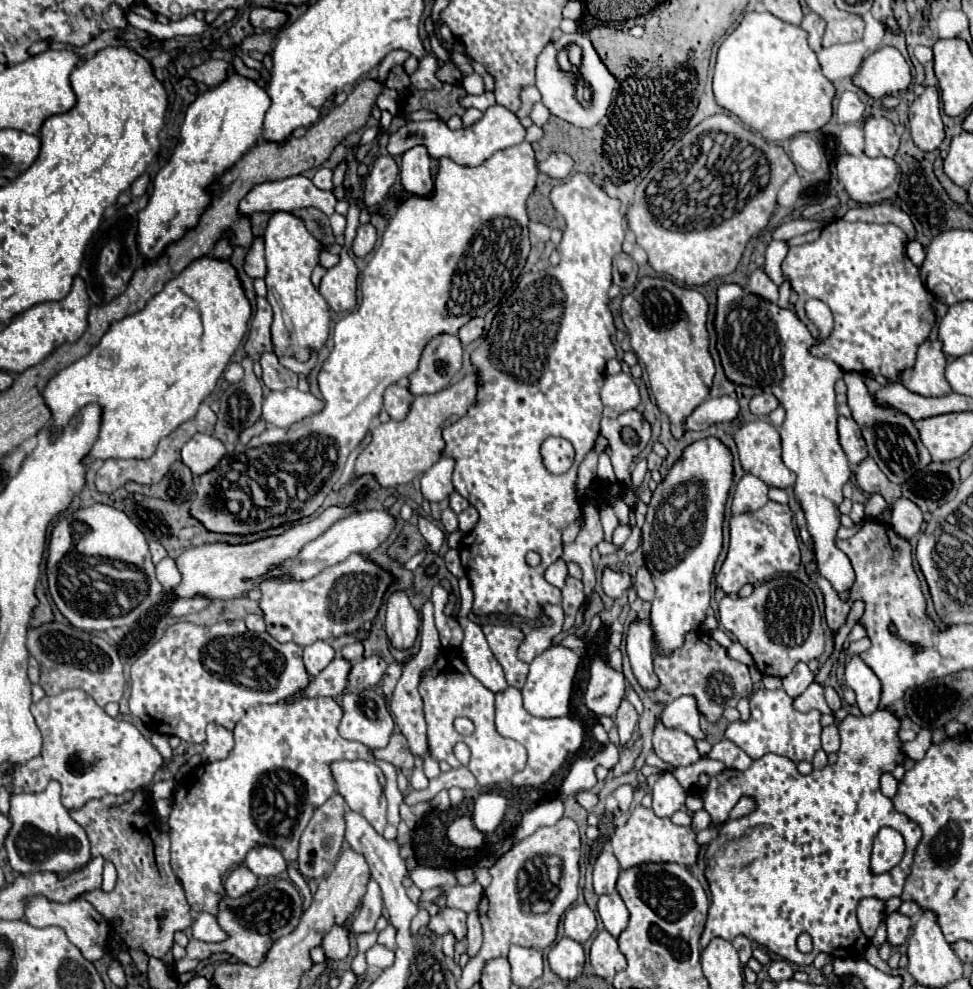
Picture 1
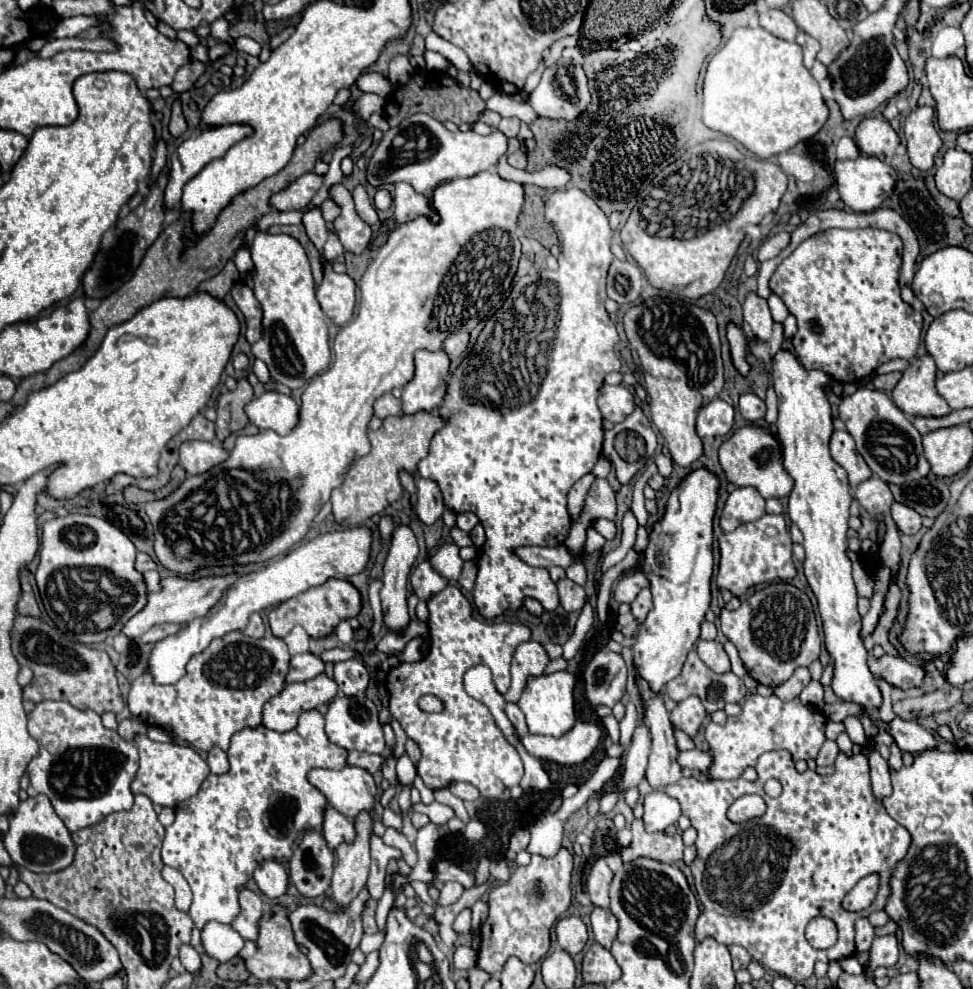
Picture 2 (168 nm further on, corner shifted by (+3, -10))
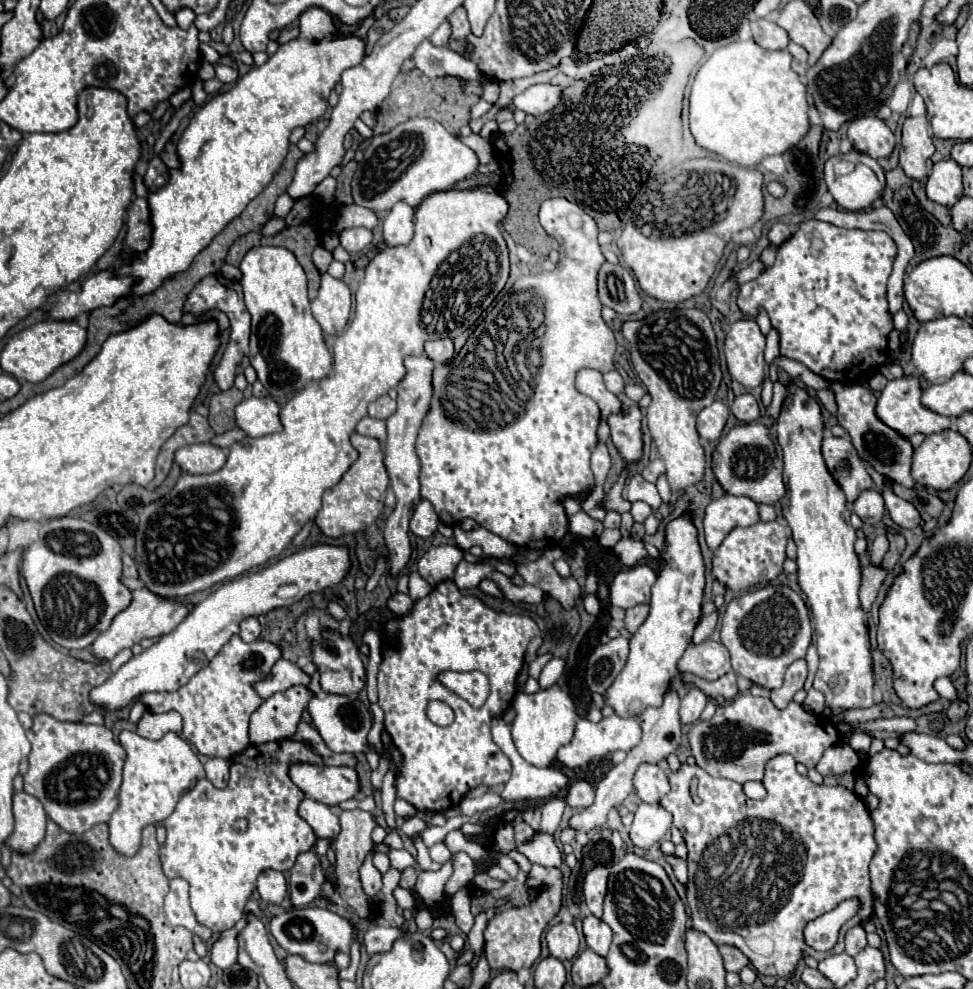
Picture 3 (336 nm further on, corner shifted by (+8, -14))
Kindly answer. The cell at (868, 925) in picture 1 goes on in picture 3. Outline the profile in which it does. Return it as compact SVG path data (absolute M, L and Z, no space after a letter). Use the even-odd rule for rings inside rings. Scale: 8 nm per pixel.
M854 926L846 932L846 954L856 956L862 948L866 948L866 932L862 926Z

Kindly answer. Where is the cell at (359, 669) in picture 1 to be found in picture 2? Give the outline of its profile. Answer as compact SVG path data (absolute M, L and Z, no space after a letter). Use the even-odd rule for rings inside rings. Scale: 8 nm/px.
M347 660L347 662L337 662L335 664L335 676L333 680L337 682L339 690L345 696L355 696L357 692L365 692L369 682L371 682L369 670L363 666L361 660Z

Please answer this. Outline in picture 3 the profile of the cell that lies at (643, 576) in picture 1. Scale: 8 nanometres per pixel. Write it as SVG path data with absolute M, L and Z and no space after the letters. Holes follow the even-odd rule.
M640 604L640 606L634 606L634 608L630 608L630 610L626 610L626 630L630 632L630 634L634 634L640 626L642 626L642 622L646 620L646 616L648 616L648 606L646 604Z

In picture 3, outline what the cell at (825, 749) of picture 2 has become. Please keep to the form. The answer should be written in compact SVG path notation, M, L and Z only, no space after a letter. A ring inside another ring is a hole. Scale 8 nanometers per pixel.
M840 742L840 744L834 744L832 748L828 748L824 752L816 770L822 776L836 776L836 774L852 772L858 766L858 762L860 762L858 754L846 742Z

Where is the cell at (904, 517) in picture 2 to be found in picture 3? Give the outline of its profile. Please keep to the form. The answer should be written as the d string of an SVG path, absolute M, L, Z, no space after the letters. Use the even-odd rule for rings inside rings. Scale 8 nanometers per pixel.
M884 476L884 488L882 488L882 496L886 500L886 508L892 516L892 520L902 526L902 528L916 528L920 524L920 512L908 504L908 500L896 496L892 492L892 482Z

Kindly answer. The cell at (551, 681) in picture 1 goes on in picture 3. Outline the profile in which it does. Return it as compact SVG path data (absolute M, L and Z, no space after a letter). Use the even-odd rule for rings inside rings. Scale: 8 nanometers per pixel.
M550 686L548 690L540 690L536 694L524 694L518 692L514 702L516 720L512 724L512 738L522 754L522 758L538 768L548 768L556 752L566 746L574 736L574 724L576 724L576 706L572 698L558 686Z

